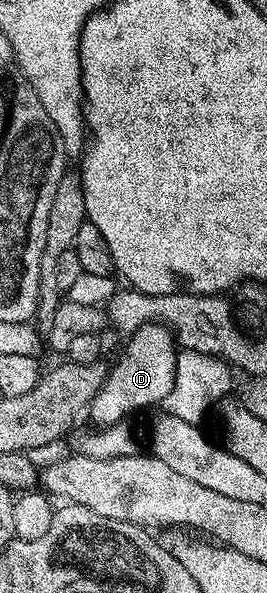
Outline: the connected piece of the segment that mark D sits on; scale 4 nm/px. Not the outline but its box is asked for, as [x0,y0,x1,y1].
[89,323,178,425]

